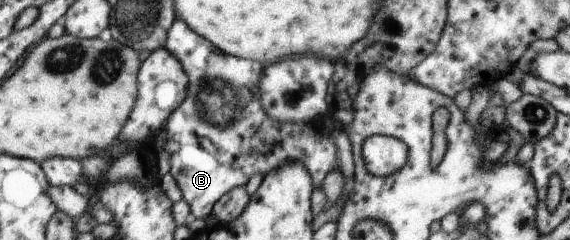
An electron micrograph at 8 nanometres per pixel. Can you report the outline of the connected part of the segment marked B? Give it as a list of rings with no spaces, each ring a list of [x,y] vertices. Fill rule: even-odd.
[[[181,19],[174,20],[163,46],[179,61],[189,81],[186,98],[167,116],[163,129],[165,151],[169,153],[168,172],[188,205],[190,219],[204,220],[224,193],[245,185],[253,173],[275,173],[287,161],[299,161],[311,173],[315,187],[320,187],[329,171],[339,170],[333,143],[336,131],[327,129],[322,119],[281,123],[261,109],[259,75],[267,65],[225,55]]]

